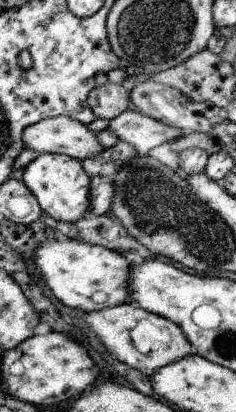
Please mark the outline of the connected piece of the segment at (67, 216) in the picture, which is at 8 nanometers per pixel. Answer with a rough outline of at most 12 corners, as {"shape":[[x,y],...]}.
{"shape":[[39,154],[18,177],[53,220],[90,216],[78,159]]}

